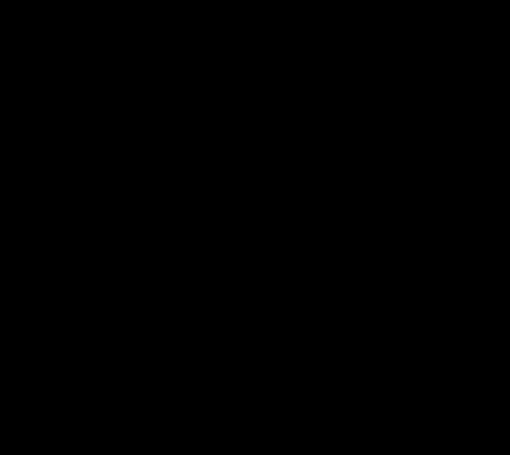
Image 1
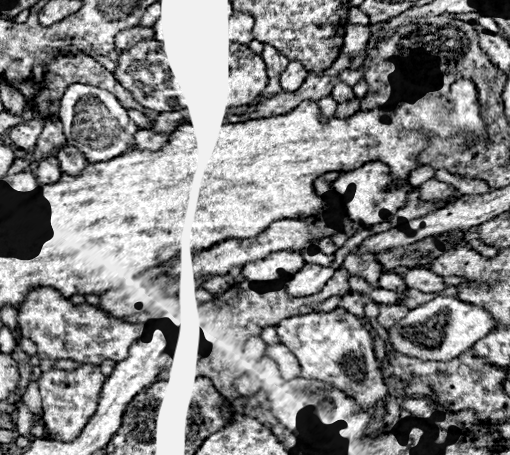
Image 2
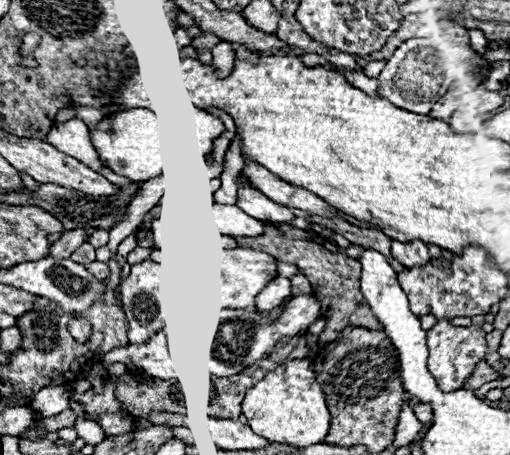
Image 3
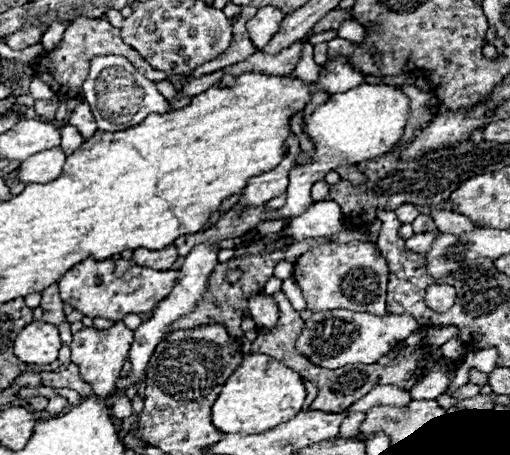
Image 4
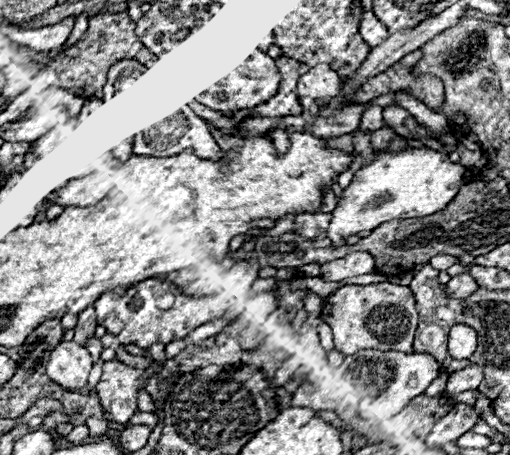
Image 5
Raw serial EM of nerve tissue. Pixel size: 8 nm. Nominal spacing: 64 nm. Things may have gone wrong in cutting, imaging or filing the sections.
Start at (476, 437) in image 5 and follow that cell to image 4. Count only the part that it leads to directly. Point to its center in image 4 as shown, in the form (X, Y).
(470, 391)

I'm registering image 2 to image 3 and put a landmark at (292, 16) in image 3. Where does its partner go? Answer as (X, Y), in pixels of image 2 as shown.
(268, 83)

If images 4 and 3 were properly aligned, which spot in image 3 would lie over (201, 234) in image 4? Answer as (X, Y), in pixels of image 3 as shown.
(361, 229)

